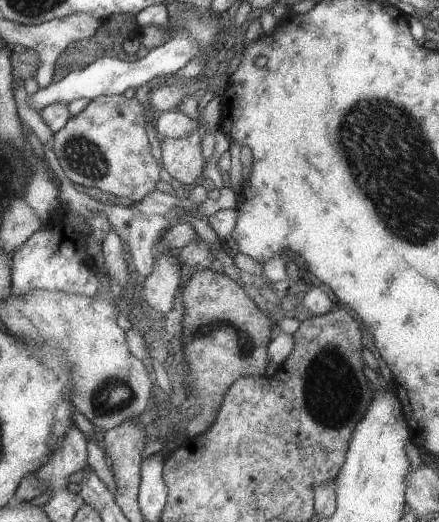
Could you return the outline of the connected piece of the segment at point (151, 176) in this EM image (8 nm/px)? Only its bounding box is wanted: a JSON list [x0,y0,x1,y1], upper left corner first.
[50,94,159,203]

